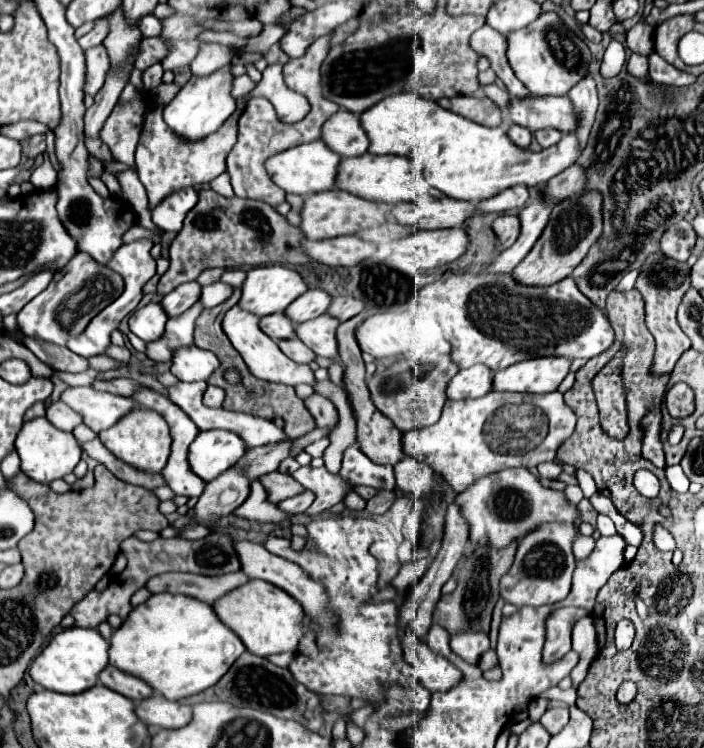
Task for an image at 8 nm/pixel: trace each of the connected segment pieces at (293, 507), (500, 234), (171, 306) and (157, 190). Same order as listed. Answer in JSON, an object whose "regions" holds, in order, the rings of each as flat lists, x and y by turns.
{"regions":[[[303,492,303,494,299,494,299,496,293,496,293,498,289,498,289,500,283,500,283,502,279,502,277,506,283,510,283,512,287,512,287,514,303,514,309,506,311,506,311,502,315,500,315,496,313,496,313,492]],[[513,214,499,216,499,218,493,222,493,230,495,230,497,238,499,238,499,250,505,250,505,248,513,246,515,240,519,238,519,234,521,234,519,216,513,216]],[[187,282,177,286,177,290,169,292,161,304,169,316,179,316,185,310,189,310,197,300,201,298,201,284,199,282]],[[153,102,151,108,147,108,145,126,143,126,135,154,137,154,139,180,143,182,147,196,149,196,149,210,157,208,173,192,207,184,225,172,225,158,237,140,235,118,239,118,239,114,241,112,235,112,225,122,225,126,221,126,217,134,211,134,209,138,205,138,205,142,195,142,193,146,181,146,181,142,177,142,173,134,169,134,169,128,165,126,161,118,161,104]]]}

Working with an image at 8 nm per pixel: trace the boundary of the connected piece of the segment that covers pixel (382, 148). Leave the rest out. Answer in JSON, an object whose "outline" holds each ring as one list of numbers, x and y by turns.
{"outline":[[413,92,383,98,361,114,361,124,371,138,371,154,399,154,409,158,415,158,415,154,427,156,427,182,455,200,481,202,517,184,545,184,579,158,579,144,573,134,565,134,555,146,533,152,531,148,513,144,503,128,487,128,471,122,469,118,445,110,437,102]]}

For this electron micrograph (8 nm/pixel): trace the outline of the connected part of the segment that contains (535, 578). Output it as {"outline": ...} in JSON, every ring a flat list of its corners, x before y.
{"outline":[[541,524,525,534,519,542,513,566,503,574,499,582,501,598,515,606,541,606,555,604,569,594,571,574,575,566,575,556,571,552,573,528,567,524]]}

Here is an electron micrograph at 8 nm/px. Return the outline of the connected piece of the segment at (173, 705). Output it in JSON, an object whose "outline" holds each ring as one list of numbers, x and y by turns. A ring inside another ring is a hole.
{"outline":[[153,694,141,702,135,702,135,712,147,726,159,728,183,728,193,720,193,708,181,702,171,702,161,694]]}

